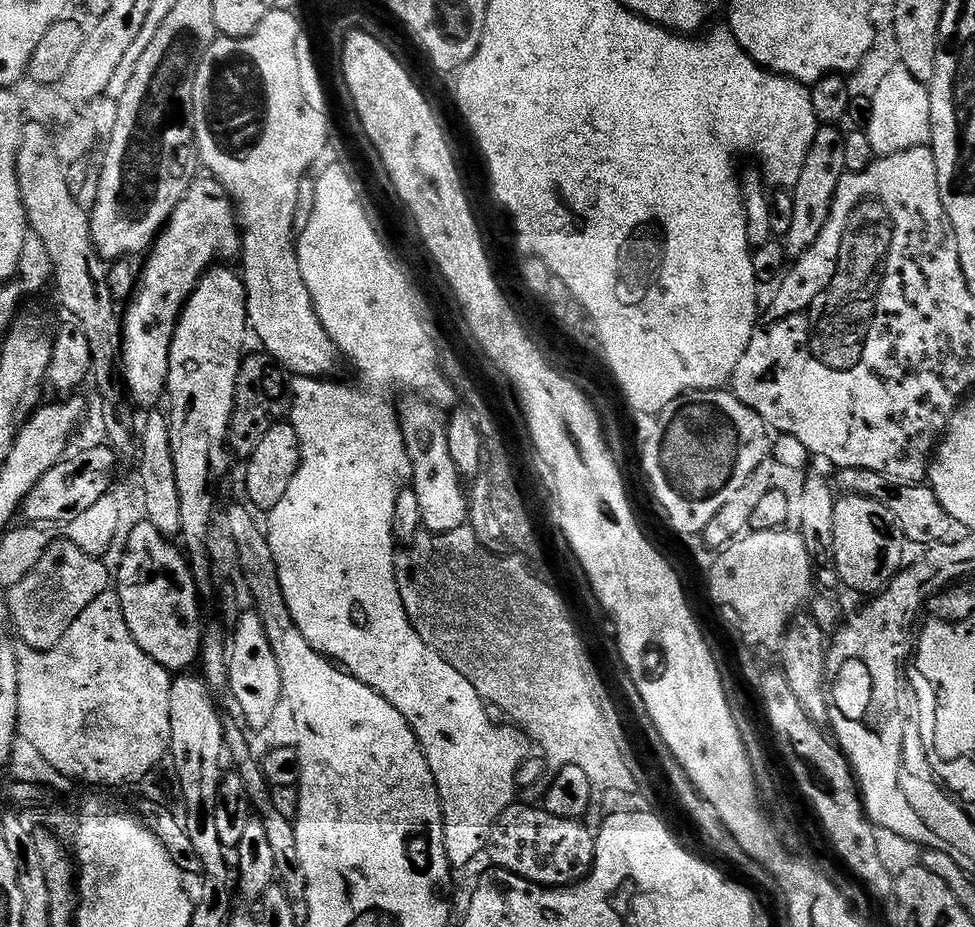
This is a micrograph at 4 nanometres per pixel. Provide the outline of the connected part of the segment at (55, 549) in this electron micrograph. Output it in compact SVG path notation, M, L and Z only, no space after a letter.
M67 538L53 539L43 549L40 560L28 570L26 578L7 589L8 612L12 615L12 624L20 635L19 643L48 651L69 630L70 624L90 602L94 602L110 588L110 568L99 556L86 554L75 542Z

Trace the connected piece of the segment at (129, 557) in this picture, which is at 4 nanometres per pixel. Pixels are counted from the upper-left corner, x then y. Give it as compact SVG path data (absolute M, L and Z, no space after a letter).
M147 522L136 524L128 532L128 541L124 544L124 557L120 560L120 569L114 572L114 591L120 596L122 613L130 628L133 640L154 660L168 668L172 674L184 674L193 663L199 661L202 647L202 627L200 628L200 605L195 578L188 558L179 547L175 548L169 537L162 535L158 526Z

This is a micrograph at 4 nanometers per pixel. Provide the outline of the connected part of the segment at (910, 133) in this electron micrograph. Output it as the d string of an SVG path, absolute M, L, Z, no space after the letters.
M898 62L892 66L870 100L872 106L866 134L875 155L892 156L908 148L921 147L931 139L932 115L928 89L906 70L904 64Z

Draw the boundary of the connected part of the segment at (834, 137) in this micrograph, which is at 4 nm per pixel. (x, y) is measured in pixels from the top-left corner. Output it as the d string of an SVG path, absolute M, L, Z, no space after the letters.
M821 125L806 156L802 175L792 189L792 195L794 195L792 216L788 240L786 239L786 248L789 253L805 252L818 240L818 236L829 220L833 198L836 197L837 188L845 172L847 172L845 133L837 125Z

